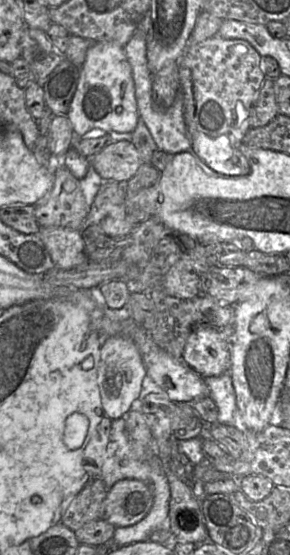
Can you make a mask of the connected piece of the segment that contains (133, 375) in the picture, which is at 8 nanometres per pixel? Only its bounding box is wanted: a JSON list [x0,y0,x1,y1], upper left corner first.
[96,335,146,420]

